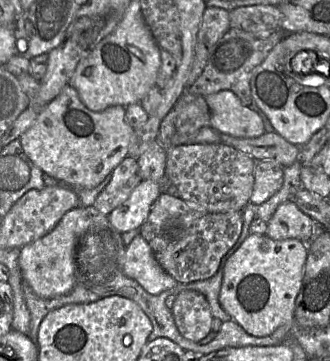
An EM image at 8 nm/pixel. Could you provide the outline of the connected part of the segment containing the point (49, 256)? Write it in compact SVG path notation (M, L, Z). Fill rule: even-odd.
M77 207L68 211L45 236L21 248L19 265L23 280L41 298L66 295L75 285L75 253L79 239L90 226L94 208Z

